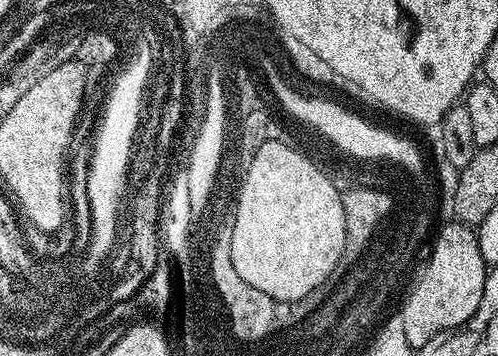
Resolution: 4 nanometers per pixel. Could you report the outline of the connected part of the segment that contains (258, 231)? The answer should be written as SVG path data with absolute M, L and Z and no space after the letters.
M268 141L260 145L252 159L252 167L244 177L239 204L236 205L236 223L228 231L232 241L232 262L248 285L280 302L300 301L312 290L321 288L344 253L343 192L334 188L333 181L324 172L321 166L295 147L280 141Z

